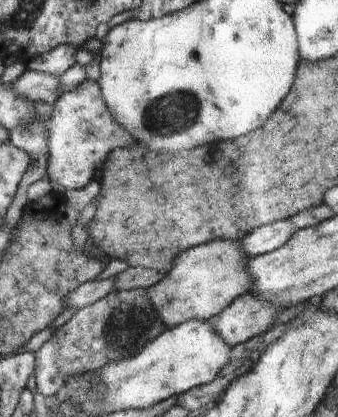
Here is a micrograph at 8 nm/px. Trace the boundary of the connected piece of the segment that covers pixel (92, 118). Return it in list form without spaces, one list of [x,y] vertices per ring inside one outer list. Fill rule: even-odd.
[[[86,79],[76,88],[64,91],[57,100],[49,118],[49,170],[48,178],[66,190],[83,189],[90,184],[96,168],[102,172],[109,152],[118,147],[128,148],[136,140],[117,121],[101,95],[101,85]]]

